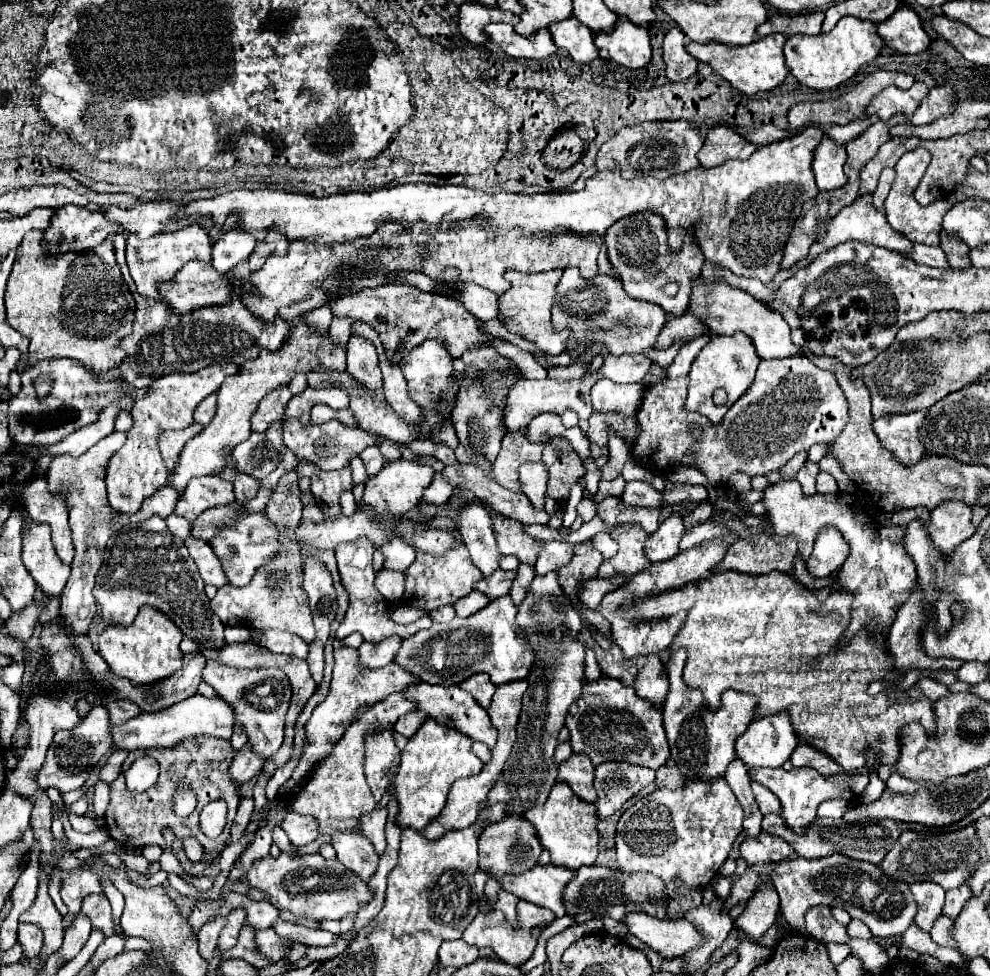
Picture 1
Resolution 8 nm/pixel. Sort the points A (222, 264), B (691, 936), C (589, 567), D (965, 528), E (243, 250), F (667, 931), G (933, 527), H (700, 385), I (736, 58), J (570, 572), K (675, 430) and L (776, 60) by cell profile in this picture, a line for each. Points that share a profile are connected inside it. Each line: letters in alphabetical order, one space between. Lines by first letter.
A E
B F
C J
D G
H
I L
K

